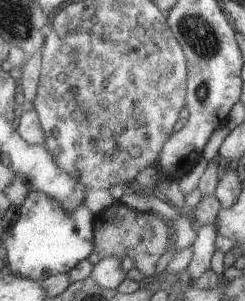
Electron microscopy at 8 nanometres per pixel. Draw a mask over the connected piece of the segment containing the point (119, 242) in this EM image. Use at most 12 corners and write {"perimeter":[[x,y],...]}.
{"perimeter":[[116,201],[94,214],[94,251],[130,257],[146,283],[168,221]]}

